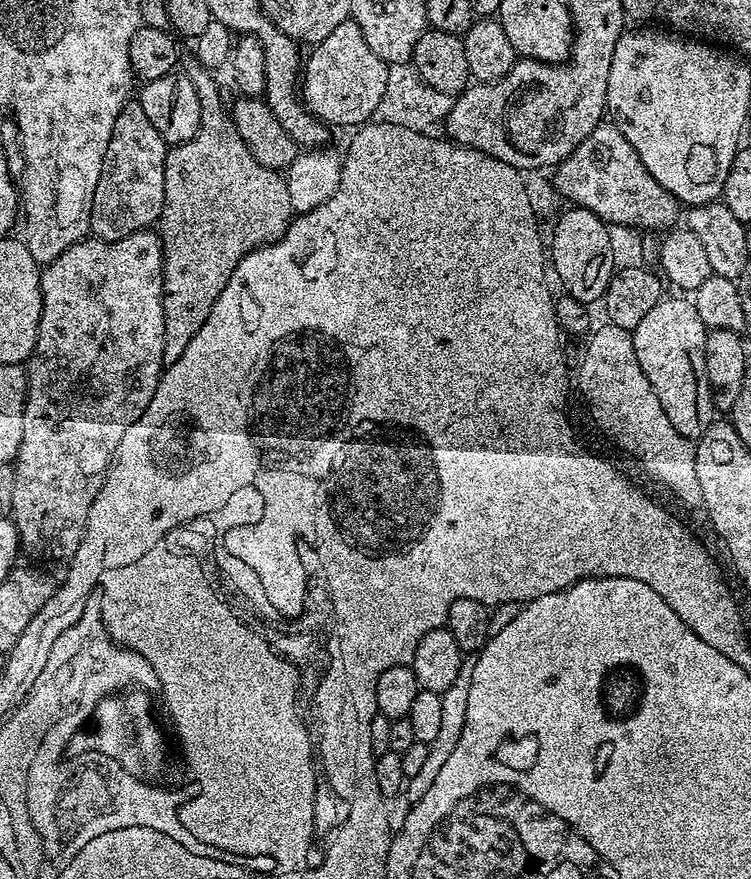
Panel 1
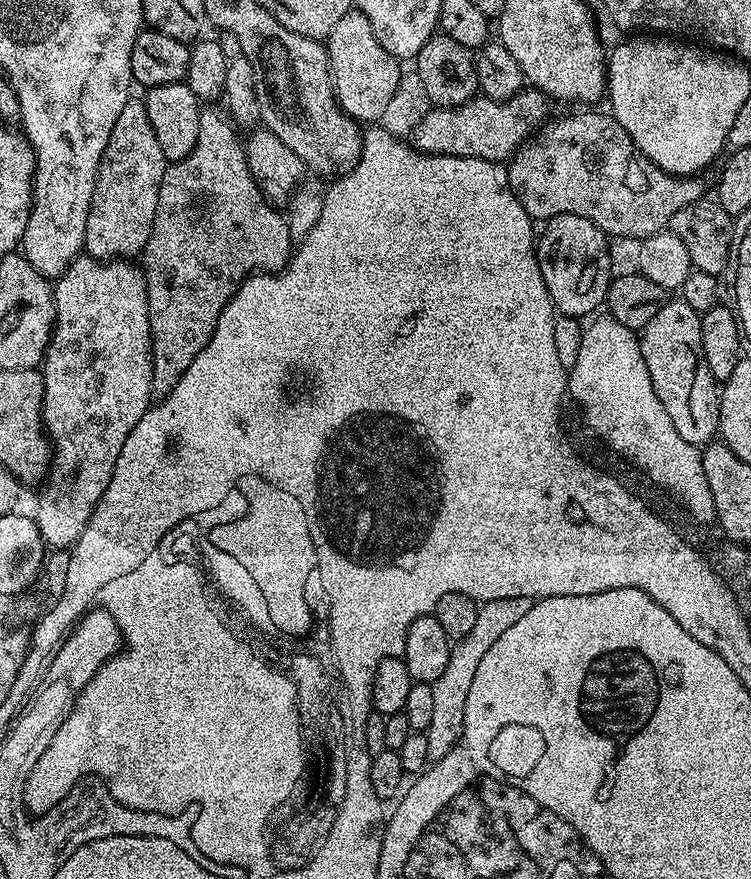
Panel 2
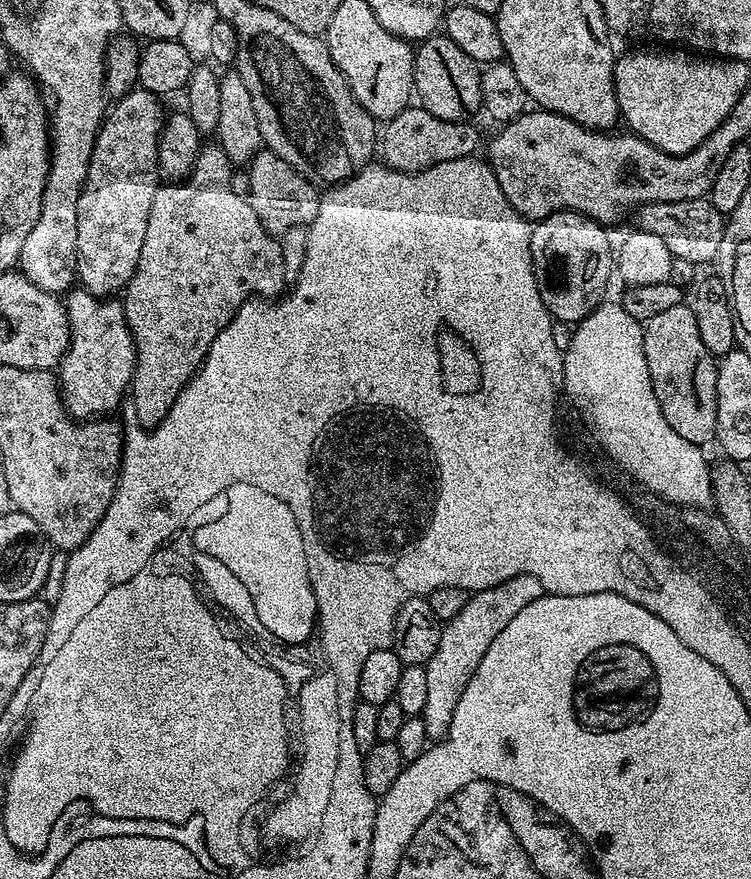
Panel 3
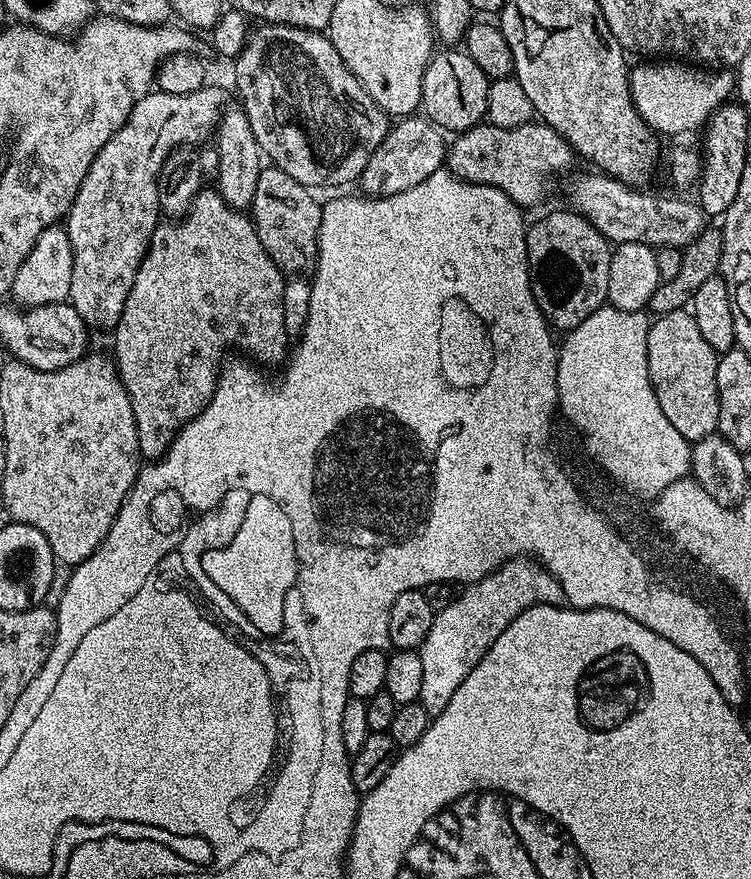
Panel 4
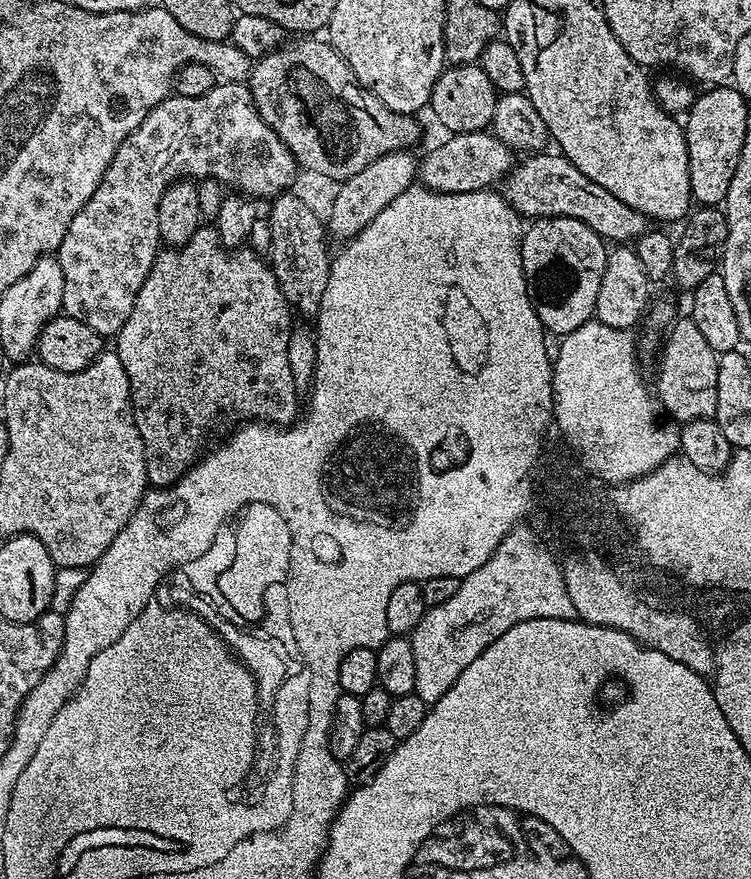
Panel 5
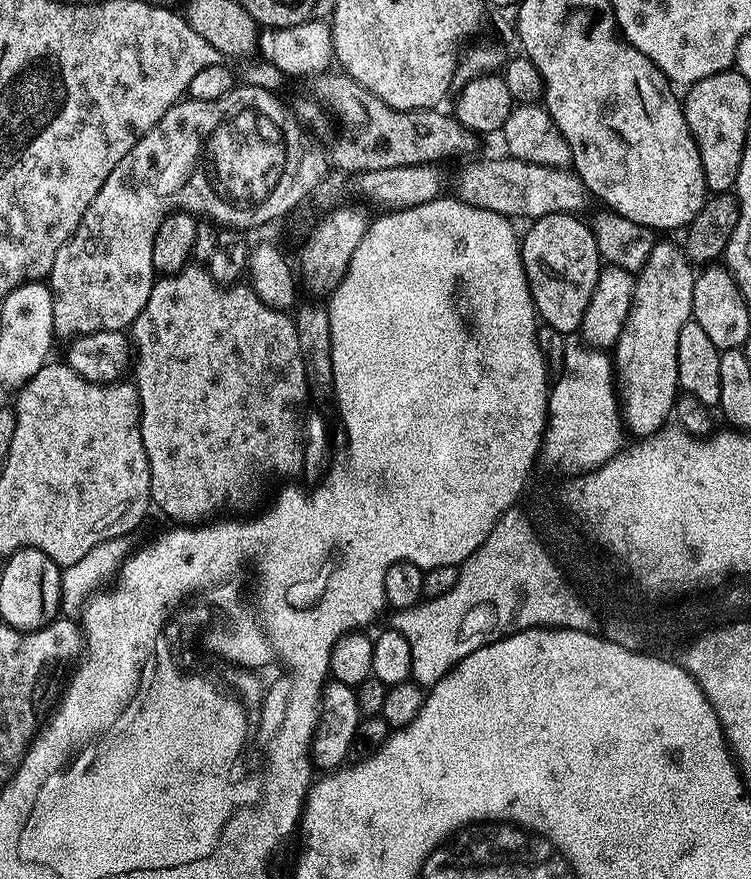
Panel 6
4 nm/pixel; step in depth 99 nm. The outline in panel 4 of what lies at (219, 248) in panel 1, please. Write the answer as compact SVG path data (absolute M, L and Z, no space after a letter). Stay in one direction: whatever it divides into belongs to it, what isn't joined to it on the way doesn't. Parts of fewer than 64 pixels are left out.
M201 187L200 193L196 195L194 202L182 218L172 218L156 225L154 234L148 243L148 253L144 255L138 266L138 274L134 274L134 286L130 286L130 298L126 298L122 318L116 323L114 329L114 335L116 335L116 356L114 355L116 371L120 373L120 380L126 386L130 406L134 410L134 426L138 430L138 446L140 447L141 457L148 462L161 459L171 446L172 439L210 402L210 398L216 389L216 382L220 378L222 365L226 360L224 351L227 348L241 348L242 351L249 352L249 354L244 354L261 365L276 363L279 365L290 352L290 337L286 330L286 318L282 318L285 273L280 271L279 266L270 258L270 254L266 254L266 246L262 246L262 242L256 233L256 225L252 223L251 219L241 209L229 206L215 187L208 187Z

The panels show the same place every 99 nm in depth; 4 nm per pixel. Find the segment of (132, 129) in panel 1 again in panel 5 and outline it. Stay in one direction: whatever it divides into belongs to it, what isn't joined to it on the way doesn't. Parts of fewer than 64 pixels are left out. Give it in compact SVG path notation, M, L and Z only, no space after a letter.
M217 82L198 98L169 96L151 108L138 130L131 132L122 146L118 146L102 182L98 182L98 190L94 190L94 194L90 194L90 202L74 214L74 222L70 222L66 238L62 238L58 259L64 279L63 315L86 322L90 330L105 338L115 337L122 330L126 318L130 318L130 310L134 310L134 298L138 290L142 290L142 282L146 282L146 274L150 274L152 263L162 248L158 234L158 202L162 202L162 194L177 180L213 176L237 193L257 201L267 201L289 191L296 172L296 159L282 138L278 138L278 134L274 134L260 116L247 83Z

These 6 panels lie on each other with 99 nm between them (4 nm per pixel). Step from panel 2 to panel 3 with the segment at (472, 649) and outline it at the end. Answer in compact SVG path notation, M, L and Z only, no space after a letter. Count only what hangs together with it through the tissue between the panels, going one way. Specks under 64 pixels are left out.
M515 576L493 588L471 593L458 618L441 627L438 650L434 650L434 658L423 665L426 670L426 710L422 719L429 741L444 739L450 730L458 698L462 698L462 690L466 690L470 678L474 678L474 670L478 670L478 662L482 662L486 650L490 650L490 642L510 626L510 621L523 608L542 595L545 590L536 576Z

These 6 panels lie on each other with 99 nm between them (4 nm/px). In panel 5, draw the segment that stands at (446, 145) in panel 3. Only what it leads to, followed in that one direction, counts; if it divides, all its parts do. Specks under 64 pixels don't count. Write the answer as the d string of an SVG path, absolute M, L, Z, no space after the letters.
M408 150L391 152L370 162L370 166L366 166L366 170L358 170L358 174L343 181L337 187L340 189L337 190L336 197L332 200L332 209L328 212L328 218L326 216L327 235L331 239L333 236L334 239L340 240L339 242L351 240L371 220L378 218L378 214L382 214L382 210L386 210L386 206L390 206L390 202L394 202L394 198L398 198L398 194L413 187L418 176L418 160L417 157L412 157L412 154Z

